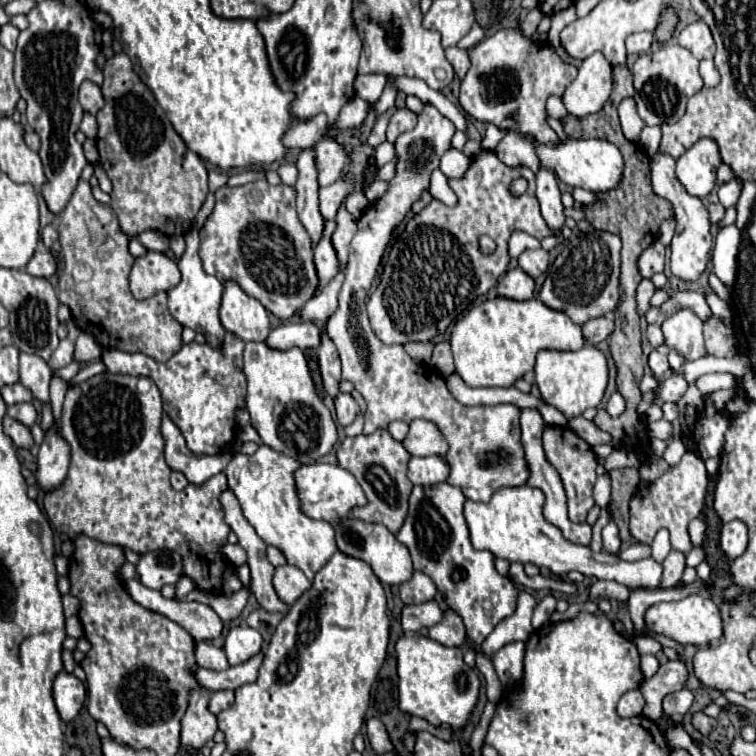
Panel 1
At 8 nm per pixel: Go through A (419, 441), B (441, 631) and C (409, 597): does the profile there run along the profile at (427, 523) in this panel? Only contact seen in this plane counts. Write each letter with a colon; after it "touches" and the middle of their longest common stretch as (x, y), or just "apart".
A: apart
B: touches (462, 620)
C: touches (429, 577)

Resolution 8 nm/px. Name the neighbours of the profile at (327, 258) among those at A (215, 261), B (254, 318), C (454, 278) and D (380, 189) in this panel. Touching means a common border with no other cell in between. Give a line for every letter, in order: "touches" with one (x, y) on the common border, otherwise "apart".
A: touches (315, 269)
B: apart
C: apart
D: apart

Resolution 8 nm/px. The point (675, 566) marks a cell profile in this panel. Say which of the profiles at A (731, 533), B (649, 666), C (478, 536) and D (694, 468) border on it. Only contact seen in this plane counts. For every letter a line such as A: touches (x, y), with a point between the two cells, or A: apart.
A: apart
B: apart
C: touches (662, 572)
D: touches (678, 551)

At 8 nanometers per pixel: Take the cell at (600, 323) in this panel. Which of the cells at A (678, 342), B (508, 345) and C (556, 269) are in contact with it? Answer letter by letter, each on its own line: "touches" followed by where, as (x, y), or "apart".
A: apart
B: touches (583, 333)
C: touches (597, 317)

